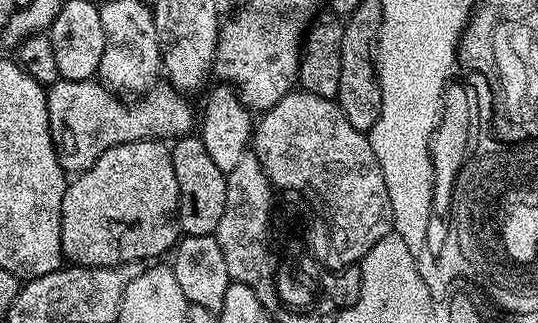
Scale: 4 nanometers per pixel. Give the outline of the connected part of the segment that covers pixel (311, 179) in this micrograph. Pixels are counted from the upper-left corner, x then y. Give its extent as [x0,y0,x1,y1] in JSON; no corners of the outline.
[251,91,393,262]

